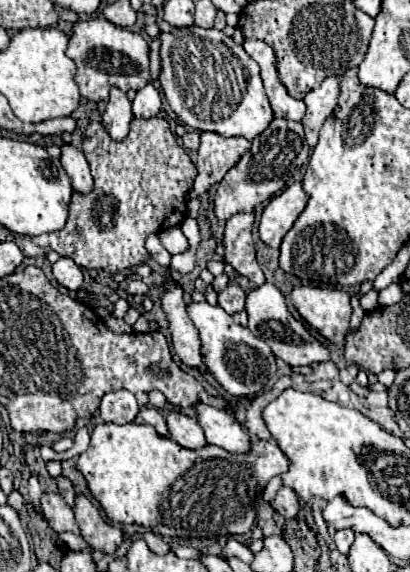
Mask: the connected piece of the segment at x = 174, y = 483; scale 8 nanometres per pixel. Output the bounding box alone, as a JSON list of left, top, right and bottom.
[76,422,290,538]

